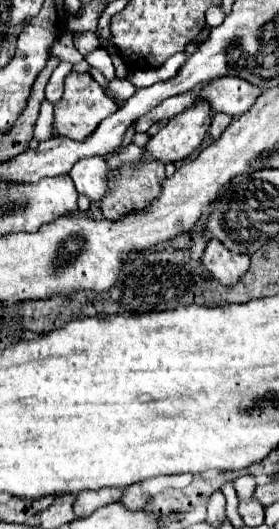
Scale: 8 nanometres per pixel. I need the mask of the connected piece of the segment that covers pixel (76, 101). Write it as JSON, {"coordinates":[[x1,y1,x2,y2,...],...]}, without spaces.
{"coordinates":[[71,72,65,78,65,92,63,98,55,104,55,120,53,120,53,136,65,136,77,142,83,142,89,138,89,134,113,112,117,112,119,106,111,102,103,88,88,73]]}

